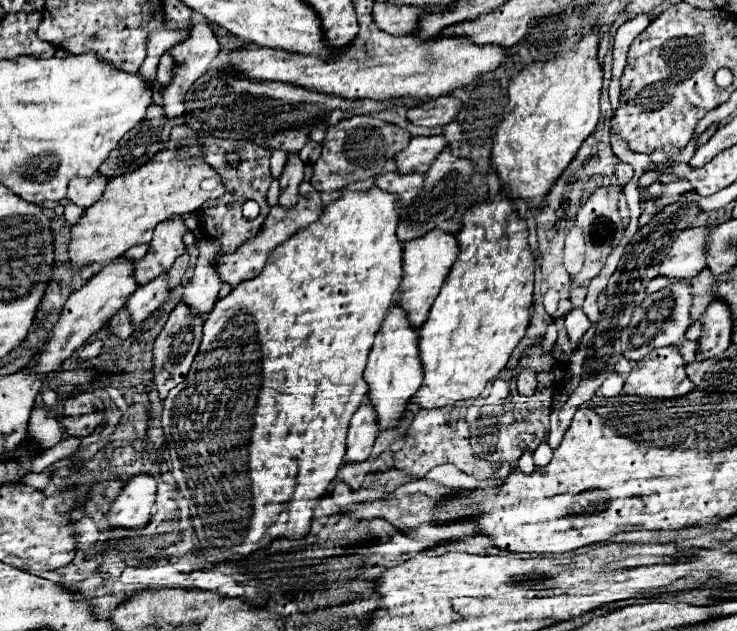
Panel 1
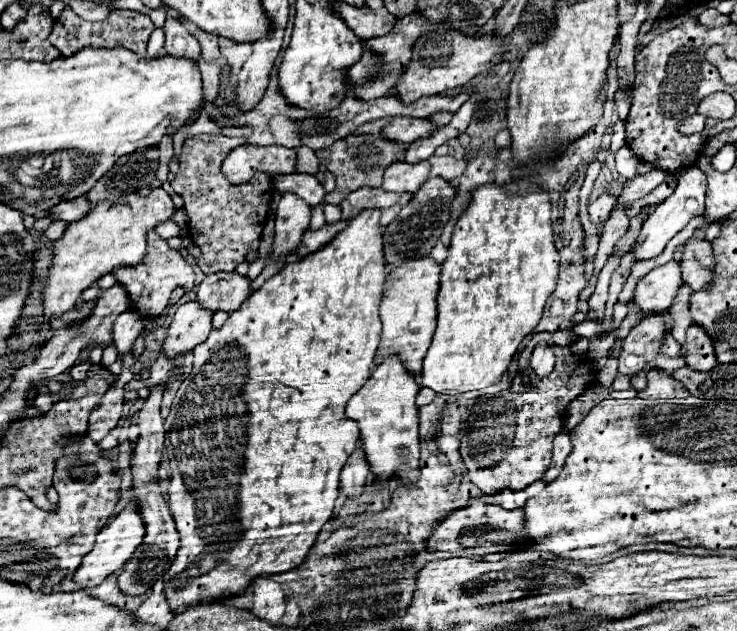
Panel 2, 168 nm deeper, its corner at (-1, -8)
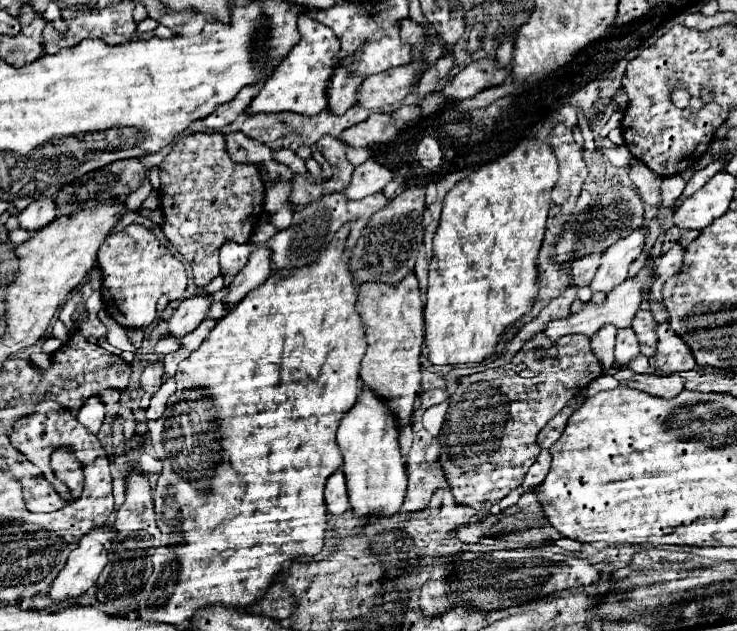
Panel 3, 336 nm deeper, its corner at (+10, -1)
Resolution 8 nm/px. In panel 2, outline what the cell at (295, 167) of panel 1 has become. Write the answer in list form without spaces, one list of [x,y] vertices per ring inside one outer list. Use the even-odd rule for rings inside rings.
[[[282,194],[282,200],[276,210],[276,238],[268,260],[278,260],[292,252],[304,234],[304,230],[310,224],[310,208],[308,204],[298,198],[296,194]]]

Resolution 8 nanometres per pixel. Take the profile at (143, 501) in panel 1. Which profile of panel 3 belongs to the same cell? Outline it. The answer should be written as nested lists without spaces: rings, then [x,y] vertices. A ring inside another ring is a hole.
[[[97,527],[97,531],[93,529],[79,541],[79,547],[69,555],[67,565],[51,583],[49,597],[55,603],[79,597],[95,585],[99,573],[107,565],[107,551],[111,547],[113,533],[113,529]]]

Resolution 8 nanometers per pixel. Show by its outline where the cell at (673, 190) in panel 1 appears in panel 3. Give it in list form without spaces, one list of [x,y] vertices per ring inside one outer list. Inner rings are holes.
[[[635,229],[629,237],[621,239],[613,247],[609,247],[601,257],[601,265],[595,273],[589,289],[593,293],[597,293],[597,291],[609,293],[613,287],[617,287],[617,283],[623,283],[627,279],[629,265],[639,257],[643,243],[645,243],[643,229]]]

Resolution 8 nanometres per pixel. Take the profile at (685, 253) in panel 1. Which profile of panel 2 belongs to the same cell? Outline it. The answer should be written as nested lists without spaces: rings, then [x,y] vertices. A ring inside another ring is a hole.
[[[670,260],[650,270],[634,290],[634,302],[644,314],[656,314],[670,308],[676,292],[684,284],[680,274],[680,260]]]

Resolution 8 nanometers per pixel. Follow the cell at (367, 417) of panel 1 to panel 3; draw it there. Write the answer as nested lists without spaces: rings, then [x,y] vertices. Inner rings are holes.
[[[335,471],[327,479],[325,505],[327,505],[327,511],[333,515],[343,515],[349,509],[349,499],[345,491],[345,475],[341,471]]]

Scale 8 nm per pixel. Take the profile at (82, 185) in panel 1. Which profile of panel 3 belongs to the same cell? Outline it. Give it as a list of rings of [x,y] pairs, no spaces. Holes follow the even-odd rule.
[[[53,199],[33,201],[27,209],[19,213],[19,227],[35,233],[37,229],[43,229],[45,225],[49,225],[55,219],[55,215],[57,215],[57,209]]]

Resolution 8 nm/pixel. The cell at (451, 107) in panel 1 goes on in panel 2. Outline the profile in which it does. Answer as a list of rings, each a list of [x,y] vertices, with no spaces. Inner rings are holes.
[[[394,118],[386,128],[384,128],[384,138],[394,140],[394,142],[404,142],[410,144],[418,138],[426,138],[436,130],[434,122],[428,118]]]

